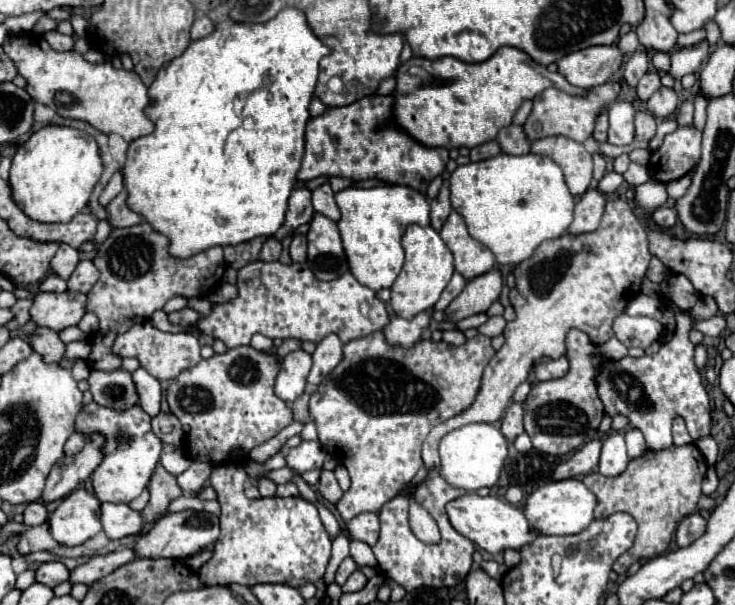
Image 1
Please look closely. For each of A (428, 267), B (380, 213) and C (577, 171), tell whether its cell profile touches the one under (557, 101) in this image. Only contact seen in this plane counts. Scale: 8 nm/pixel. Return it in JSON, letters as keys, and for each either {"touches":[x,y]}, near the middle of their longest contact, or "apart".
{"A":"apart","B":"apart","C":{"touches":[559,135]}}

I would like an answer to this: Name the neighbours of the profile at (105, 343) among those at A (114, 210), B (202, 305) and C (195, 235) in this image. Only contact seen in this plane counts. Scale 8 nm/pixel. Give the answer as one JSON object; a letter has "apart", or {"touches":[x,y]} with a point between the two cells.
{"A":{"touches":[127,226]},"B":{"touches":[197,296]},"C":{"touches":[169,243]}}

